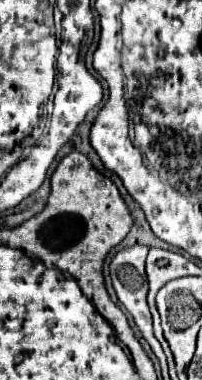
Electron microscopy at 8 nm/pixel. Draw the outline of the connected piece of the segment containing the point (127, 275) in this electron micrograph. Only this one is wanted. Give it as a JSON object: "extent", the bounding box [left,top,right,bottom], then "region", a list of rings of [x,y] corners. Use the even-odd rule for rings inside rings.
{"extent":[109,245,165,357],"region":[[[133,245],[133,247],[125,247],[121,251],[115,253],[115,257],[111,259],[111,265],[109,265],[109,271],[111,271],[111,281],[113,281],[113,289],[117,293],[117,299],[125,305],[125,309],[133,315],[135,319],[135,325],[139,327],[143,339],[151,345],[153,353],[157,357],[165,357],[159,341],[155,339],[153,335],[153,325],[151,325],[151,313],[149,313],[149,307],[147,307],[147,275],[145,275],[145,257],[147,257],[147,251],[149,247],[147,245]]]}

